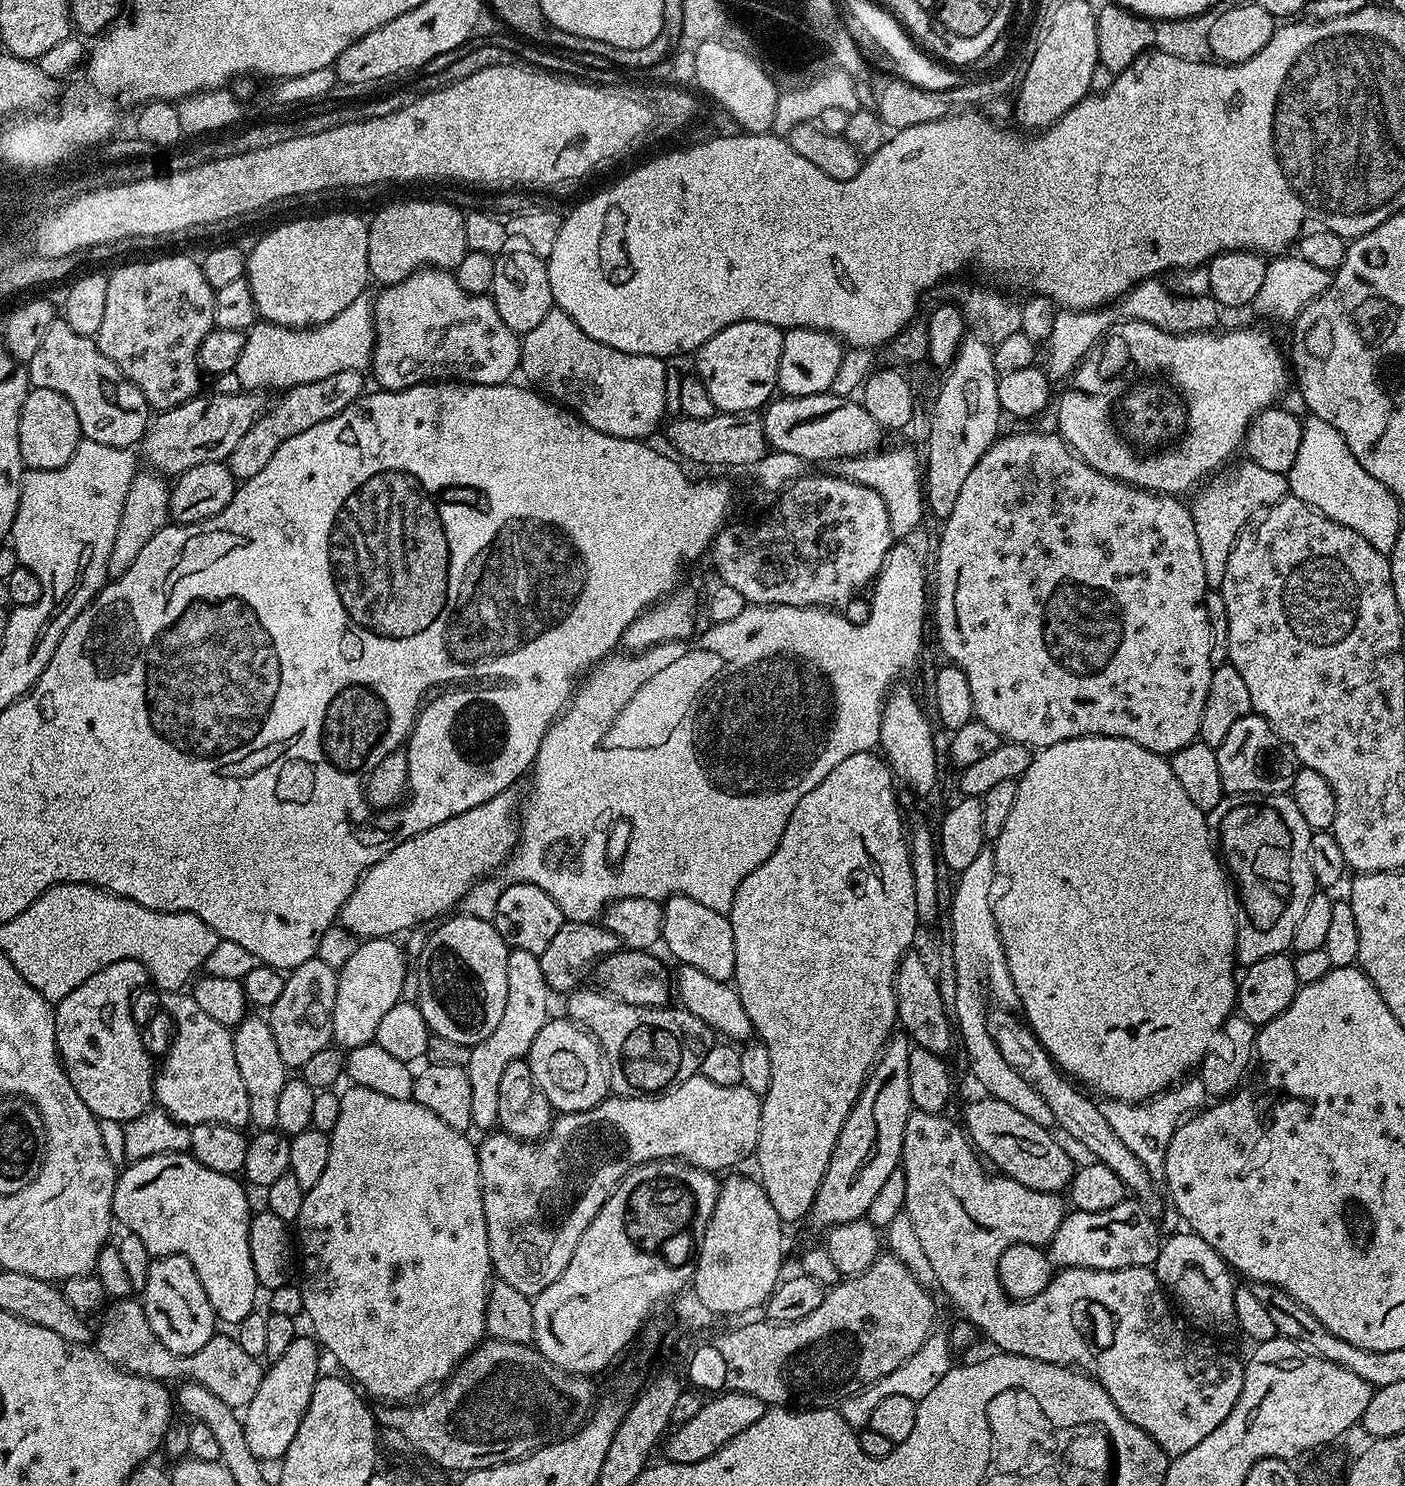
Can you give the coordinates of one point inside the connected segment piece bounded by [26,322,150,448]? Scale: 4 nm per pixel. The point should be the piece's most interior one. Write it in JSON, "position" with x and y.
{"position":[111,410]}

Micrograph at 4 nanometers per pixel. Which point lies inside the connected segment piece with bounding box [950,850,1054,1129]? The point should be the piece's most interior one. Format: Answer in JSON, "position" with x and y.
{"position":[977,953]}

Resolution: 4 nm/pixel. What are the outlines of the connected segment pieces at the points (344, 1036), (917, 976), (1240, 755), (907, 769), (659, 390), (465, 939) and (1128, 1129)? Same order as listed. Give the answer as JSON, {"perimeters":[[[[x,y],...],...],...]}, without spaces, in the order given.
{"perimeters":[[[[368,938],[357,943],[354,954],[338,970],[338,998],[334,998],[332,1039],[341,1049],[357,1048],[375,1041],[378,1022],[390,1011],[390,1006],[401,1003],[404,979],[409,979],[410,968],[404,965],[406,952],[392,938]]],[[[909,950],[898,962],[896,977],[894,978],[896,991],[896,1014],[901,1029],[907,1032],[911,1043],[918,1048],[925,1048],[928,1052],[937,1054],[951,1053],[952,1036],[954,1040],[954,1024],[947,1014],[947,1007],[943,1004],[939,993],[939,982],[930,976],[927,965],[922,962],[919,951]]],[[[1249,714],[1238,718],[1238,722],[1234,722],[1234,727],[1226,733],[1222,746],[1218,746],[1215,750],[1225,793],[1250,794],[1254,792],[1257,796],[1274,796],[1287,793],[1292,787],[1298,767],[1294,750],[1274,731],[1270,722],[1266,722],[1266,718],[1262,718],[1259,714]]],[[[906,688],[893,689],[880,716],[879,747],[893,775],[918,794],[930,793],[938,780],[938,754],[932,728],[917,700]]],[[[558,306],[534,326],[534,330],[523,333],[520,341],[519,371],[529,385],[535,386],[545,397],[567,406],[585,424],[590,425],[607,436],[617,436],[623,440],[643,441],[660,424],[668,404],[670,408],[670,384],[668,388],[668,372],[664,369],[665,361],[658,356],[646,354],[630,354],[622,350],[614,350],[614,346],[606,346],[590,334],[586,334]]],[[[452,914],[440,923],[432,933],[427,933],[424,949],[415,957],[415,999],[422,1018],[435,1035],[471,1046],[490,1038],[498,1022],[502,1022],[502,1010],[506,1010],[506,958],[510,949],[491,920]]],[[[1188,1078],[1150,1100],[1139,1104],[1128,1104],[1125,1100],[1108,1100],[1103,1109],[1106,1122],[1110,1122],[1110,1127],[1113,1128],[1114,1134],[1118,1134],[1123,1145],[1138,1158],[1138,1162],[1142,1162],[1142,1166],[1146,1166],[1146,1170],[1153,1178],[1160,1178],[1164,1175],[1164,1163],[1170,1140],[1174,1138],[1178,1126],[1185,1124],[1201,1111],[1208,1099],[1206,1086],[1199,1078]]]]}

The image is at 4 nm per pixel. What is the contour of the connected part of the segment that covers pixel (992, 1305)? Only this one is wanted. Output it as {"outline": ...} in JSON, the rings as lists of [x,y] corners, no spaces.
{"outline":[[[913,1110],[906,1118],[900,1159],[906,1178],[904,1211],[910,1222],[914,1222],[918,1243],[922,1245],[926,1259],[930,1266],[934,1266],[938,1288],[952,1299],[953,1306],[964,1315],[961,1317],[973,1329],[980,1331],[981,1328],[1001,1352],[1067,1364],[1088,1373],[1110,1394],[1120,1412],[1130,1422],[1146,1430],[1169,1457],[1182,1455],[1209,1437],[1226,1421],[1238,1402],[1244,1364],[1236,1361],[1230,1353],[1223,1352],[1218,1345],[1207,1344],[1188,1332],[1189,1325],[1172,1313],[1173,1305],[1151,1267],[1122,1270],[1065,1268],[1057,1271],[1046,1290],[1034,1298],[1013,1300],[1007,1296],[1000,1285],[998,1270],[1002,1254],[1015,1244],[1047,1245],[1064,1220],[1065,1201],[1055,1192],[1030,1190],[1009,1176],[991,1176],[965,1129],[946,1117],[939,1112]]]}

